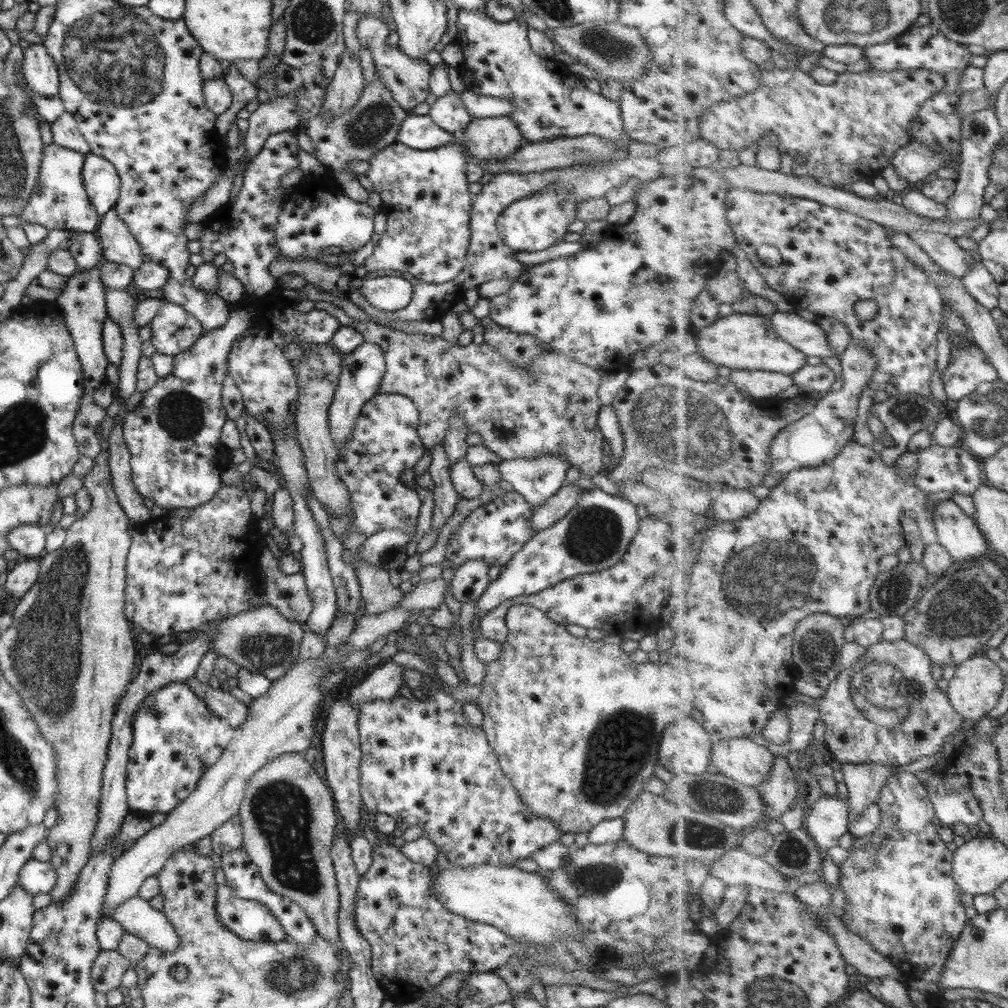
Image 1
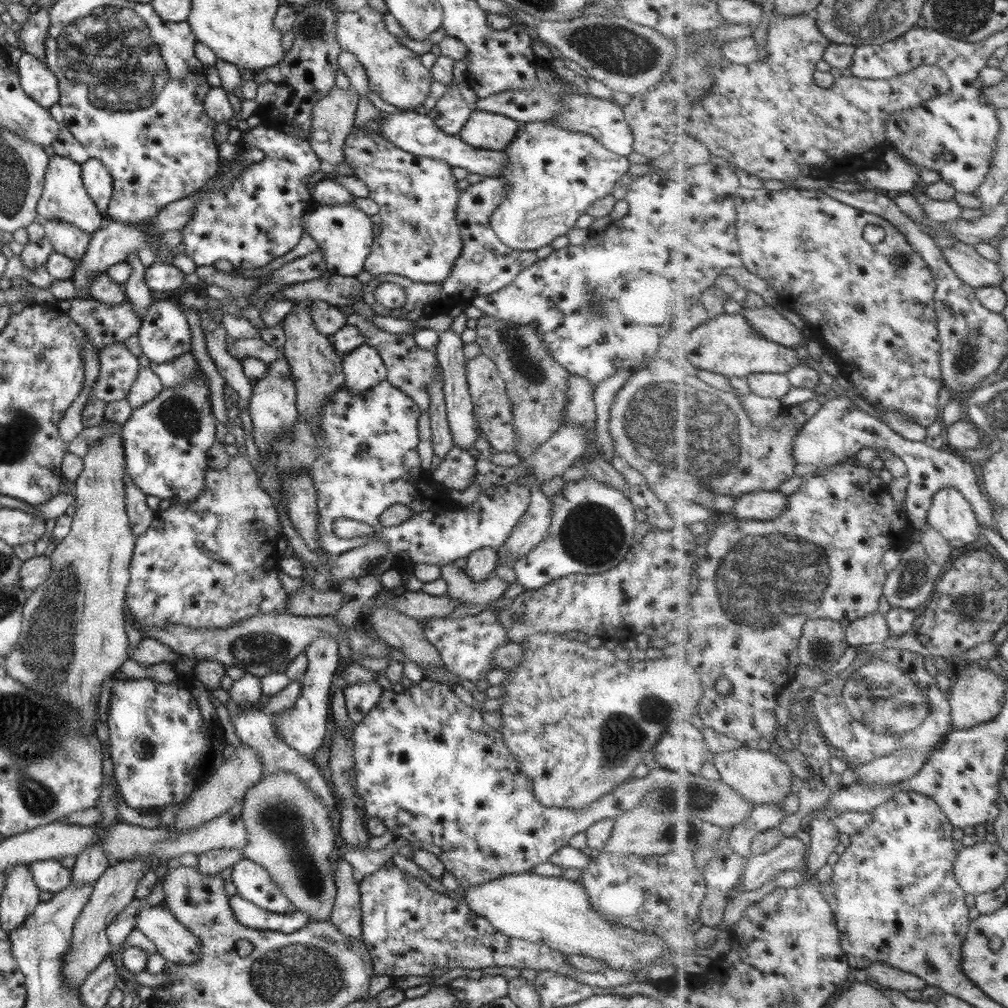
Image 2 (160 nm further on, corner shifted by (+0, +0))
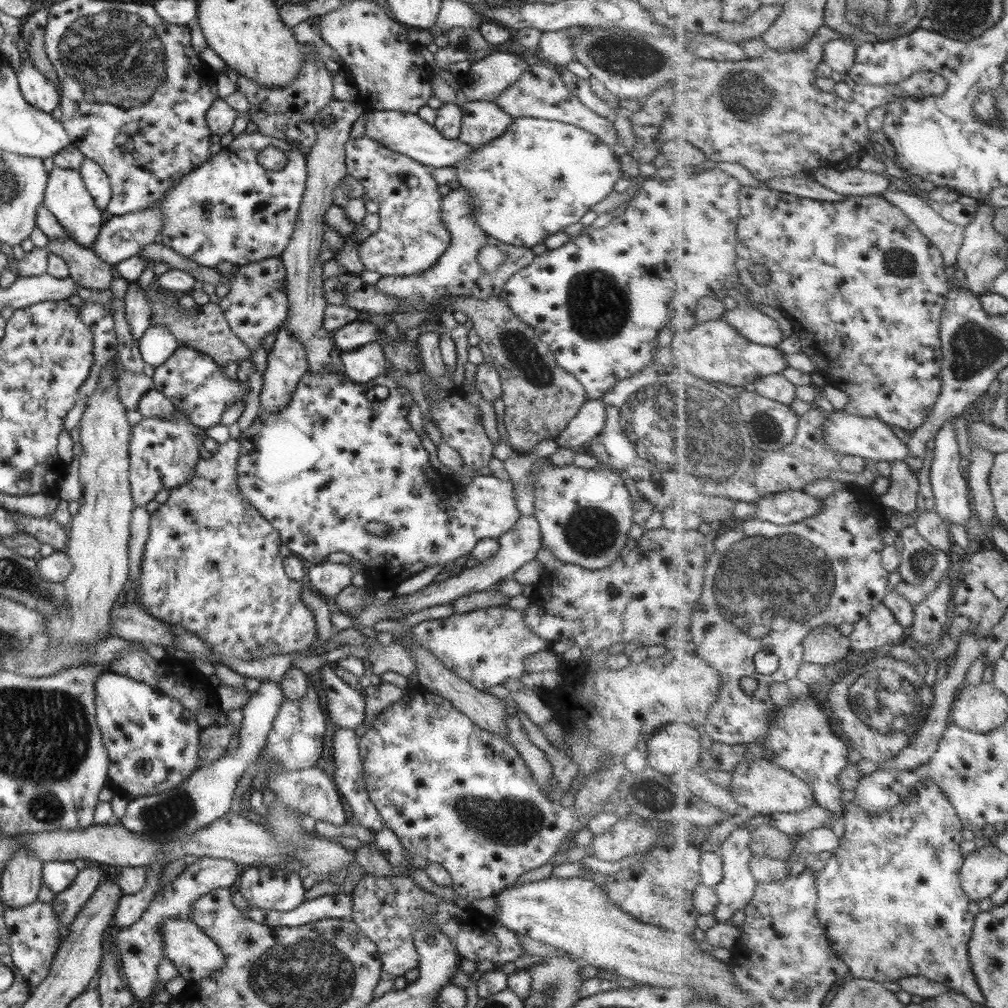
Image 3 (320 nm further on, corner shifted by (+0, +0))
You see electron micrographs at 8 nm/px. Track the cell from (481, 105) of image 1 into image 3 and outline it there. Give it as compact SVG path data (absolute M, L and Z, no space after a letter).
M543 64L528 66L527 70L522 72L512 85L502 90L493 102L512 118L531 117L538 120L559 121L586 130L610 148L616 144L616 131L613 129L612 119L597 116L596 112L579 104L565 88L557 70L546 68Z

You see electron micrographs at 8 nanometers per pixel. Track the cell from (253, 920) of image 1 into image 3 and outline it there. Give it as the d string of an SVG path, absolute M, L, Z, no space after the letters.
M338 893L321 895L301 901L293 910L250 908L244 915L253 922L271 927L296 927L314 920L349 919L352 913L350 895Z

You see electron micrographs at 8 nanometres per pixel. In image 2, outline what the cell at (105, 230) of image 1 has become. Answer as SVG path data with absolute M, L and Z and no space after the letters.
M137 252L127 256L125 264L129 264L131 275L127 281L121 286L122 292L125 294L126 304L131 306L131 310L135 313L135 317L141 321L143 315L147 313L147 309L151 307L151 292L145 286L144 273L146 268L141 265L137 258Z

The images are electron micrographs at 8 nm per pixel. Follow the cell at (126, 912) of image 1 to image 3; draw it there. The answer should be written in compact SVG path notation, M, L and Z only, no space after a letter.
M170 918L162 922L160 933L165 958L175 966L181 978L188 980L189 983L213 975L223 966L224 956L221 949L206 934L203 934L193 921Z

